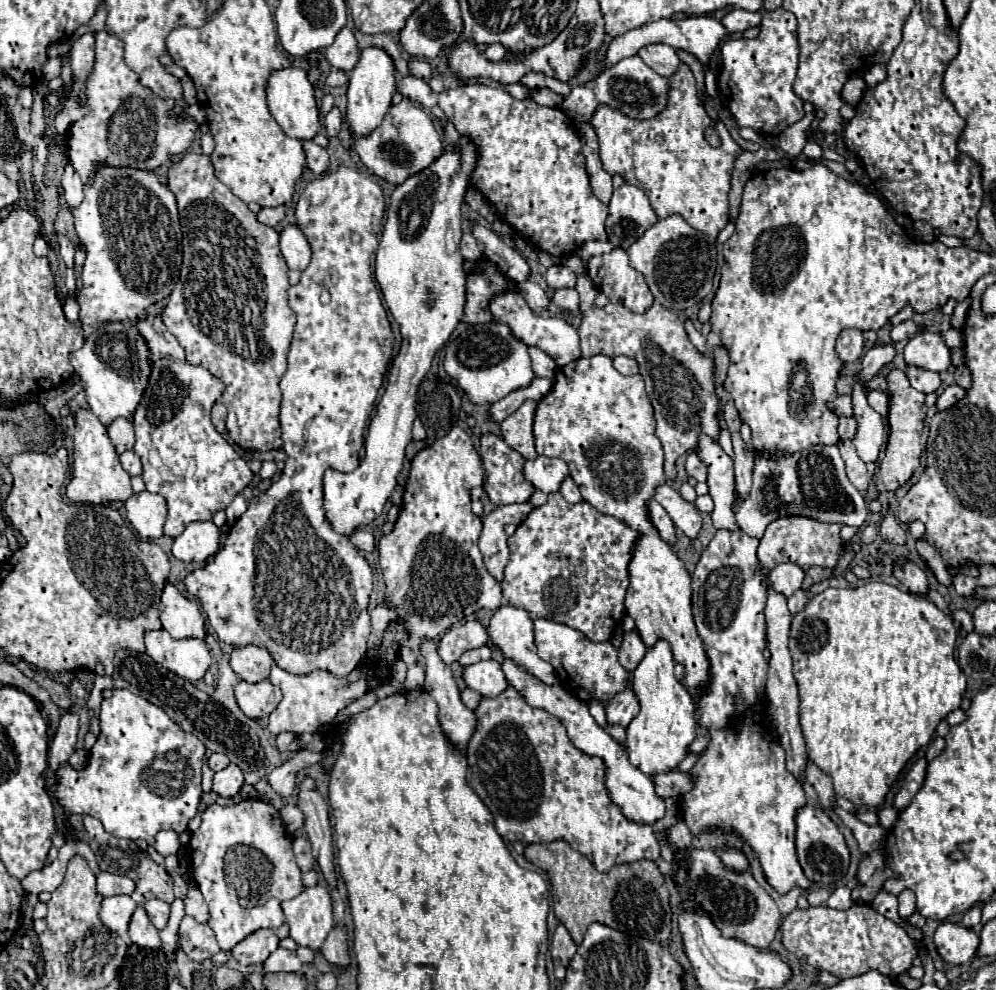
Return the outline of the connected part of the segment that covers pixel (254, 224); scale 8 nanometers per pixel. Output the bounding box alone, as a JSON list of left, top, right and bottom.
[162,154,296,450]

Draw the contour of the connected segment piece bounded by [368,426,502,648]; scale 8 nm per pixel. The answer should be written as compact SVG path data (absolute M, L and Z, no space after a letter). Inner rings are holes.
M454 426L444 438L436 440L430 448L420 450L410 468L410 476L404 488L404 502L400 508L398 522L388 536L382 536L378 542L380 552L380 568L386 582L386 602L394 606L394 610L384 608L382 604L370 612L372 632L368 636L368 648L380 646L382 634L392 620L402 620L410 634L418 638L438 638L444 630L448 630L454 622L464 620L464 616L474 614L480 608L496 610L502 602L502 590L494 576L488 574L482 554L478 550L478 536L482 530L482 520L470 508L470 490L480 486L484 478L480 456L470 440L470 436Z

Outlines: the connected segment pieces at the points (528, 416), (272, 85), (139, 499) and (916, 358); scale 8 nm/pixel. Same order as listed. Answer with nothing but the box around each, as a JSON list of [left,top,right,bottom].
[[500,400,538,458],[266,64,320,140],[126,492,166,540],[904,332,950,374]]

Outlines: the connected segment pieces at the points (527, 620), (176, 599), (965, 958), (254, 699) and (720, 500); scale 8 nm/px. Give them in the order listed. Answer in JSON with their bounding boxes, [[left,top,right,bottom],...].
[[488,604,558,684],[160,584,206,640],[934,922,980,966],[234,680,282,718],[698,436,736,528]]

